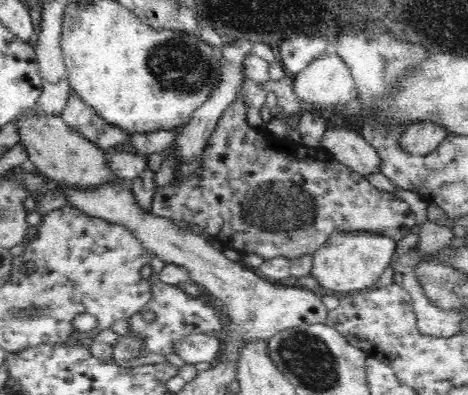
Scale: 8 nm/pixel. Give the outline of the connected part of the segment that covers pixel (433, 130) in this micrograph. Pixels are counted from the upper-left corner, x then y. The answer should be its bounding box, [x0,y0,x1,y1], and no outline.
[398,122,447,155]

